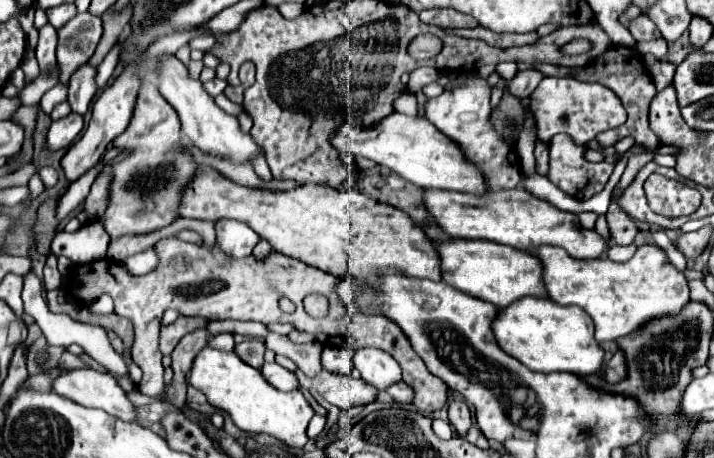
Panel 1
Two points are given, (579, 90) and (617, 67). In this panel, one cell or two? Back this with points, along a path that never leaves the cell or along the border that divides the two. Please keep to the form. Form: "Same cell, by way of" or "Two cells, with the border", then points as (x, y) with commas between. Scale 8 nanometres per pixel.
Two cells, with the border (575, 77), (581, 81), (597, 82), (609, 87), (621, 99), (621, 103), (627, 112), (628, 119), (620, 127), (603, 131), (597, 135), (596, 139)

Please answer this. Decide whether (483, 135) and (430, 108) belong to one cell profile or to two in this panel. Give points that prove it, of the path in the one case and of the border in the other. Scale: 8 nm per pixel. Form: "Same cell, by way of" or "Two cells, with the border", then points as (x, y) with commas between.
Same cell, by way of (481, 139), (457, 133)

